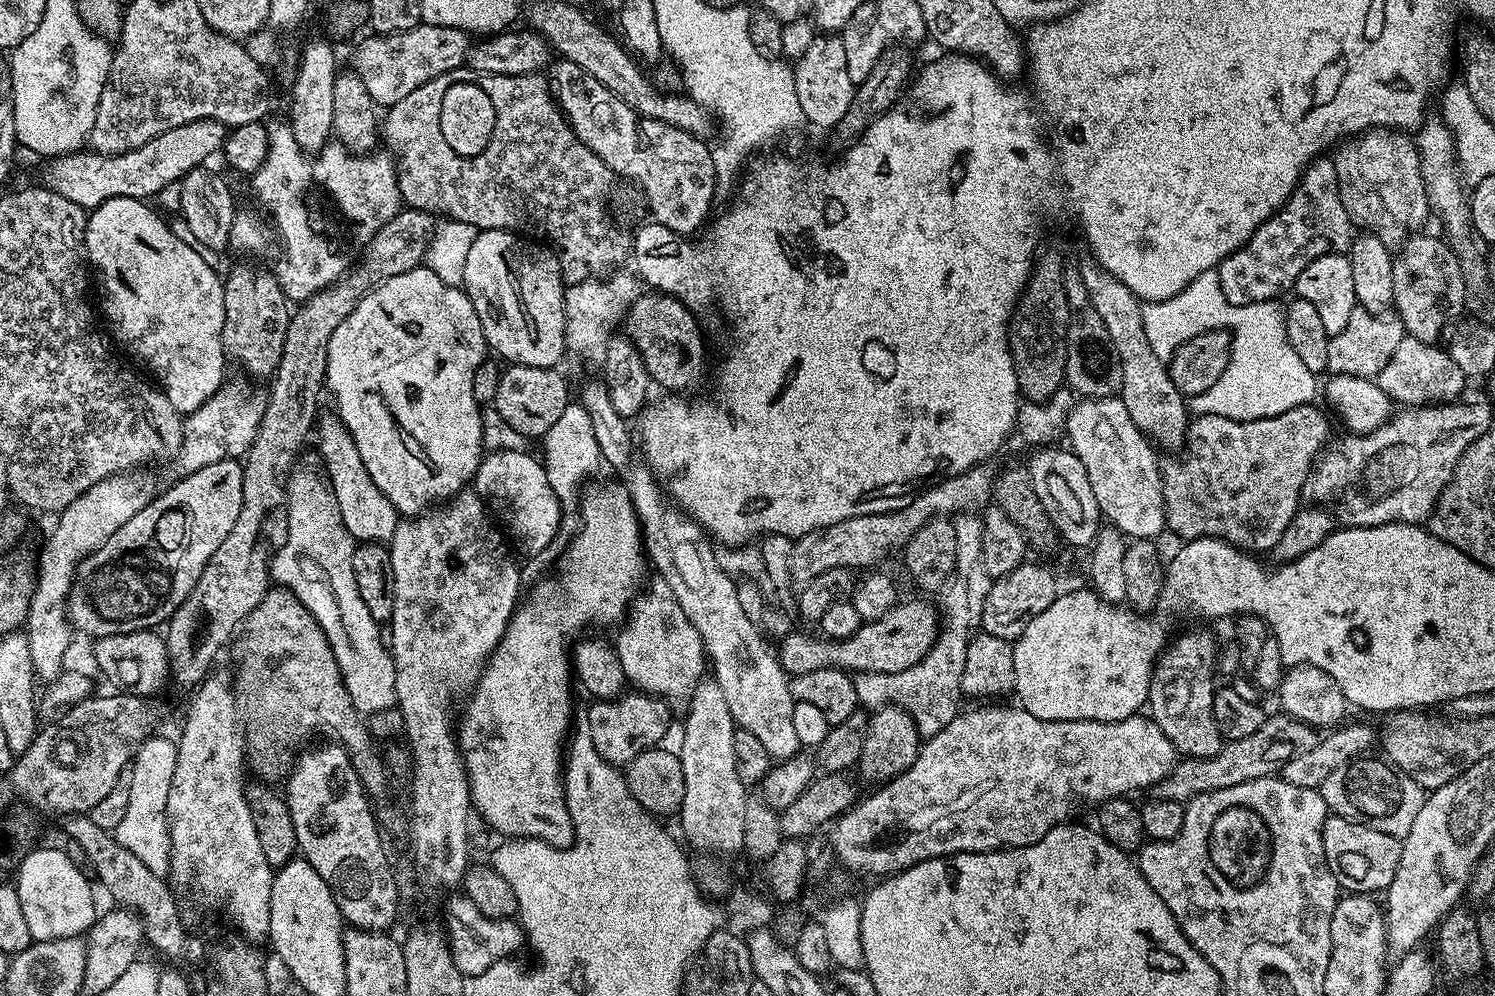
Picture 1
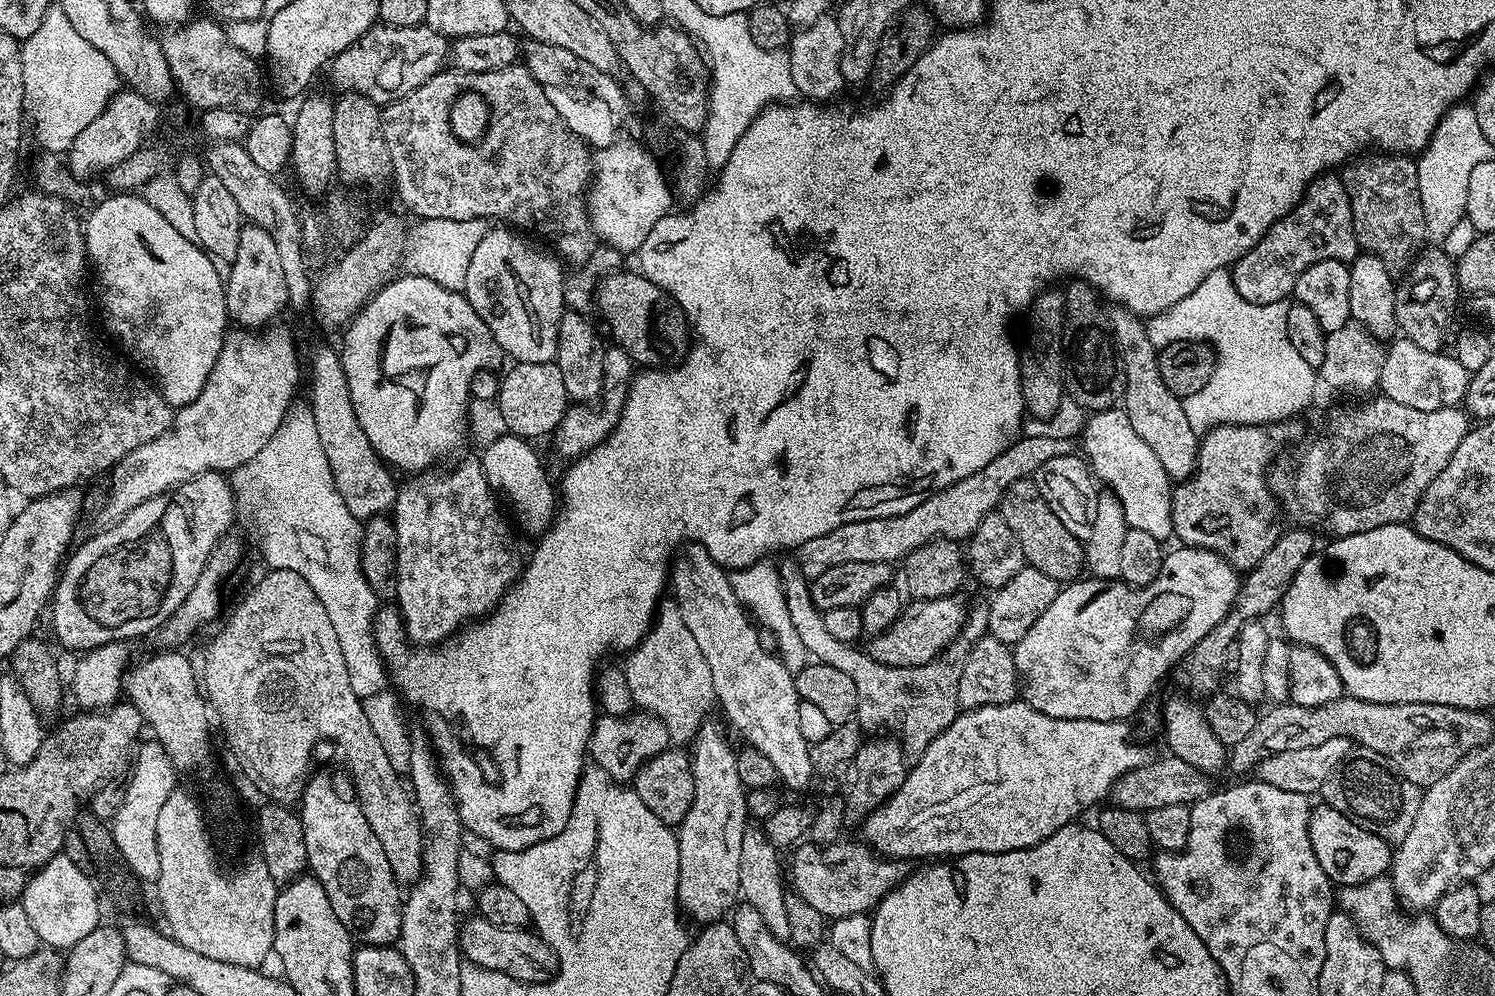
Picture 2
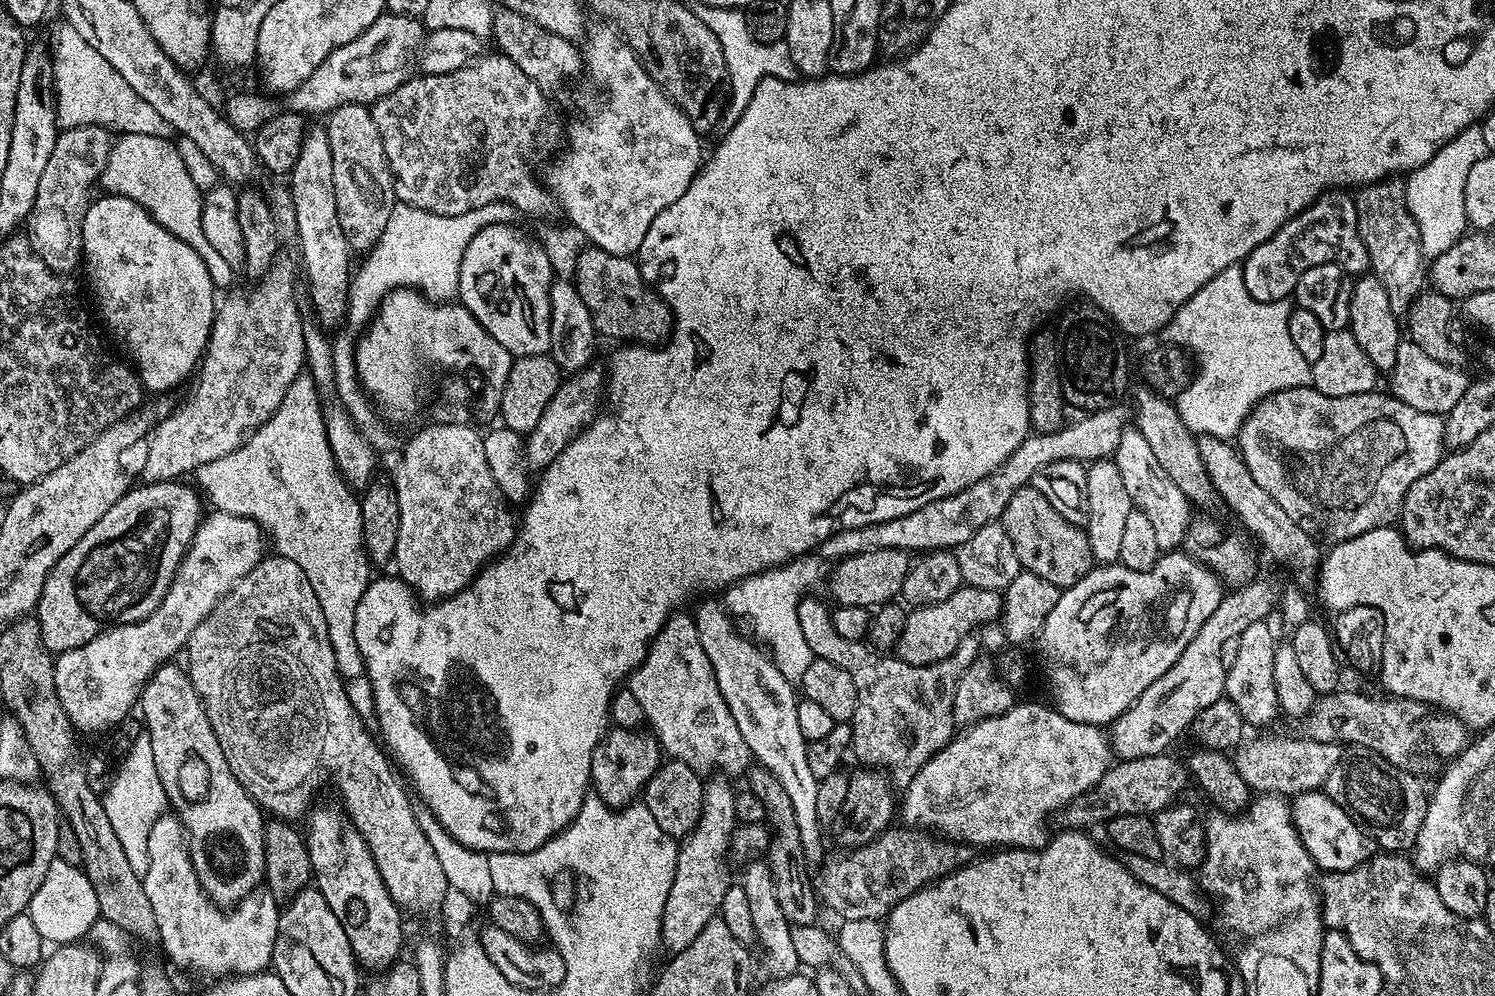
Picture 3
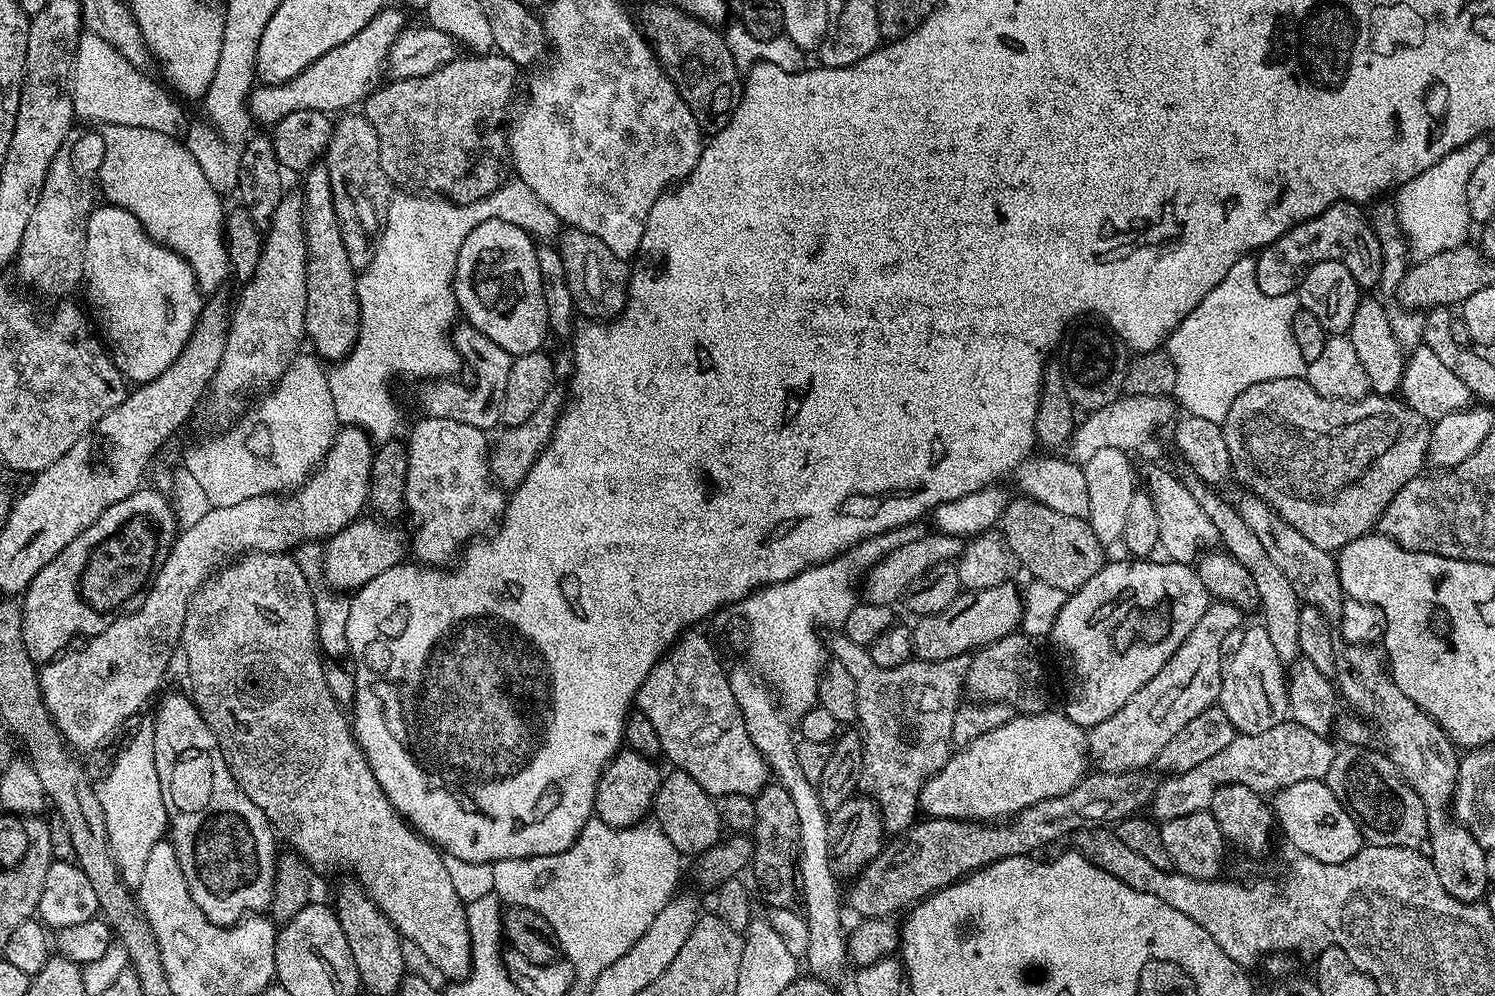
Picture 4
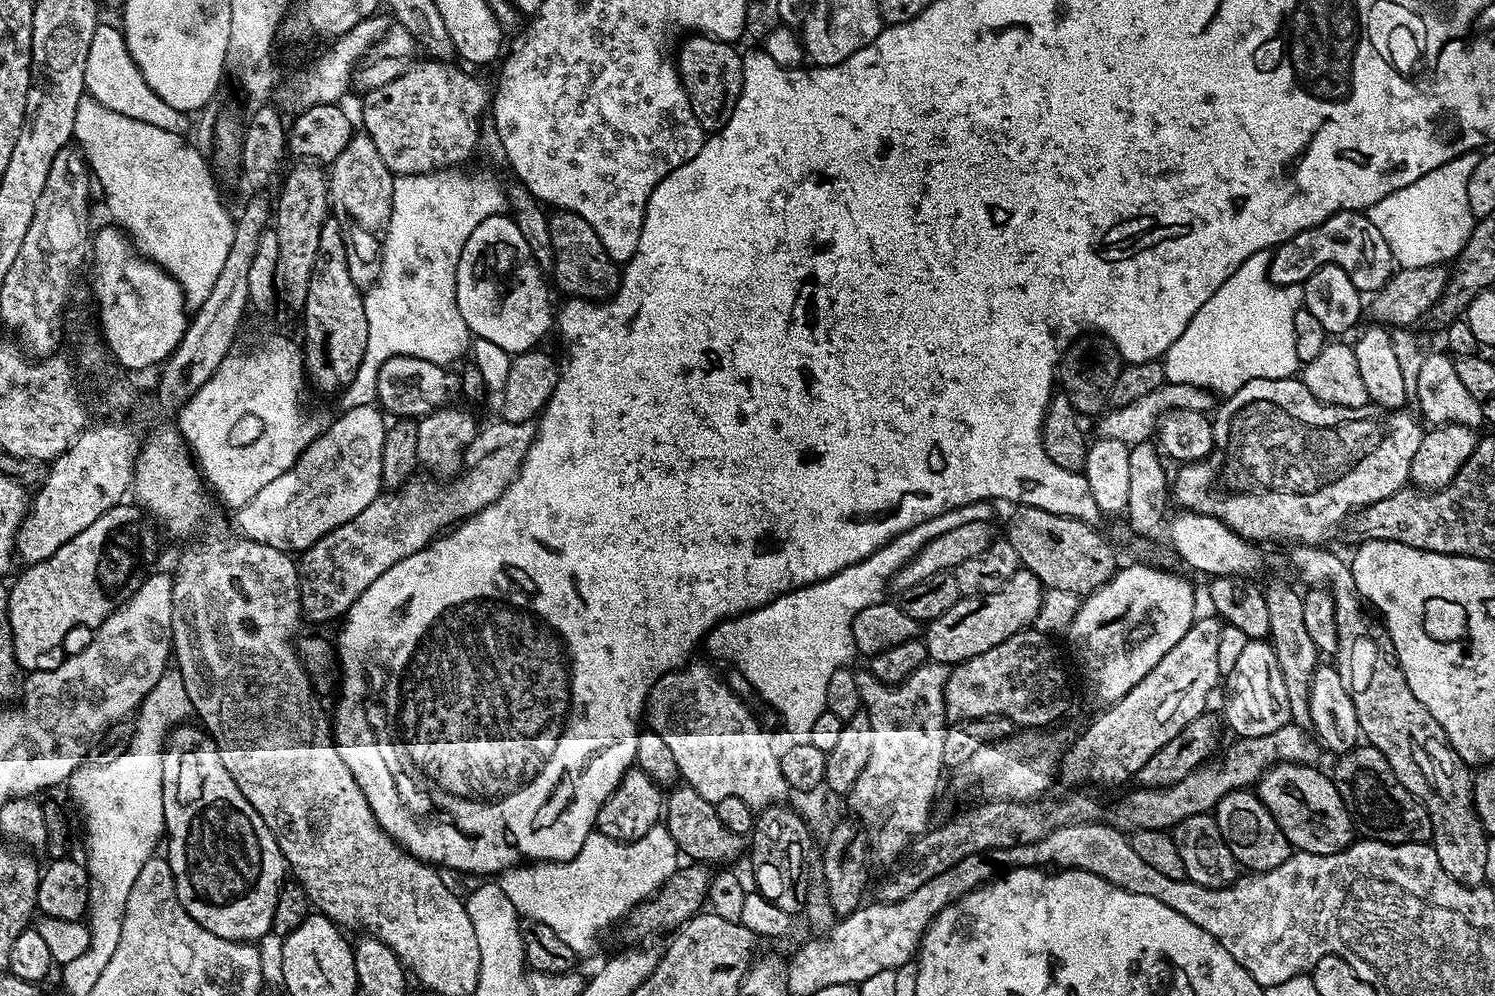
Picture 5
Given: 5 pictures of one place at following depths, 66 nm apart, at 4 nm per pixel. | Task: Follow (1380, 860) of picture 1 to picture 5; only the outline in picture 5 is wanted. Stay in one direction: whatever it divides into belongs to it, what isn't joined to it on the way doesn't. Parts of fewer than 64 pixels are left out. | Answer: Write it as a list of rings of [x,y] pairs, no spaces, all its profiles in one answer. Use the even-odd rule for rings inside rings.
[[[1276,765],[1260,777],[1258,795],[1293,849],[1310,854],[1334,854],[1352,843],[1354,825],[1331,775],[1318,769],[1307,765]]]

